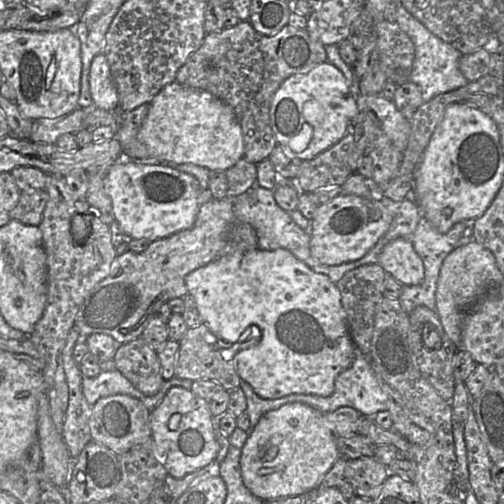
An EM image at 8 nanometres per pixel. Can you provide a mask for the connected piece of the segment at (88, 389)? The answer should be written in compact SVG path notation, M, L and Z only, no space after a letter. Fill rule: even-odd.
M117 369L101 371L95 377L82 377L81 388L87 402L93 405L99 398L126 394L139 399L149 410L152 410L173 386L190 389L192 380L173 377L165 380L161 389L154 395L147 396L134 387L134 385Z

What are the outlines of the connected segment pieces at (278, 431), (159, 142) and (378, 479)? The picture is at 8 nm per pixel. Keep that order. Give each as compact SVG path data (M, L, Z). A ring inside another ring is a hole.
M287 403L278 409L266 412L248 432L241 448L240 467L244 485L263 501L298 496L315 490L341 457L337 437L326 422L324 413L304 403Z
M176 81L163 87L160 90L160 92L149 103L149 111L139 129L137 139L139 143L147 150L149 157L153 159L158 159L160 160L160 162L170 164L193 164L207 168L210 171L227 170L232 166L234 166L244 156L244 140L243 140L242 129L233 109L227 103L218 99L208 91L183 86L177 83Z
M361 457L346 461L344 476L357 496L374 500L388 478L389 471L374 457Z

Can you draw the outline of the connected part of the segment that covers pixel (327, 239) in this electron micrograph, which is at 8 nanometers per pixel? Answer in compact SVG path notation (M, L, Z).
M341 193L318 206L310 224L310 251L321 264L339 265L359 260L389 230L394 219L394 205L382 197L361 197Z

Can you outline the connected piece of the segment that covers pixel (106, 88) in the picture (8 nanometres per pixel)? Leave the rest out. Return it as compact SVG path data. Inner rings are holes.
M103 53L96 55L92 60L89 86L94 106L105 111L113 111L119 107L118 92Z

